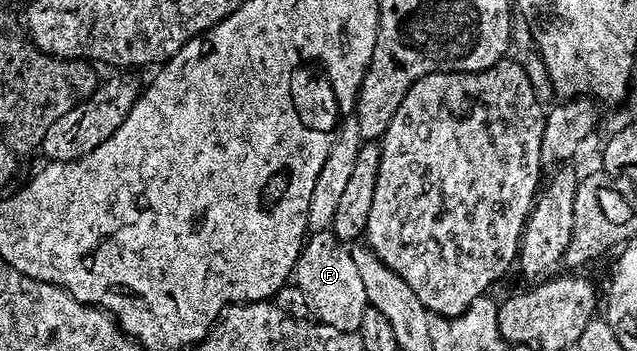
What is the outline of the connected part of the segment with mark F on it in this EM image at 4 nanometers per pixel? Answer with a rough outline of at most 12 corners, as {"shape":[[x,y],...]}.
{"shape":[[307,237],[294,284],[315,319],[359,333],[370,307],[351,251]]}

